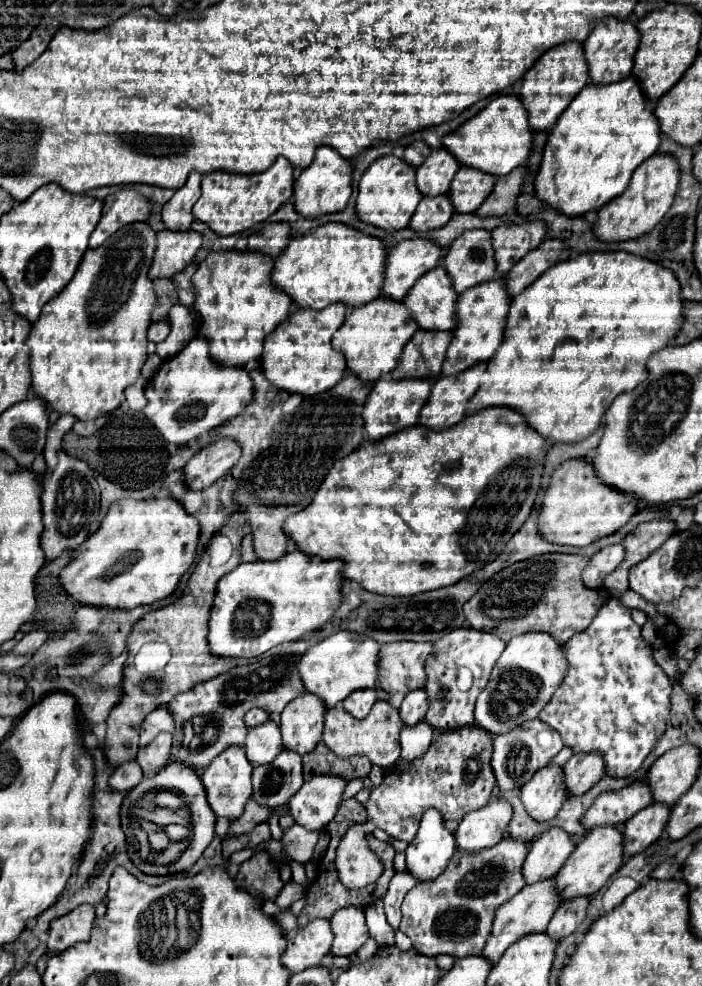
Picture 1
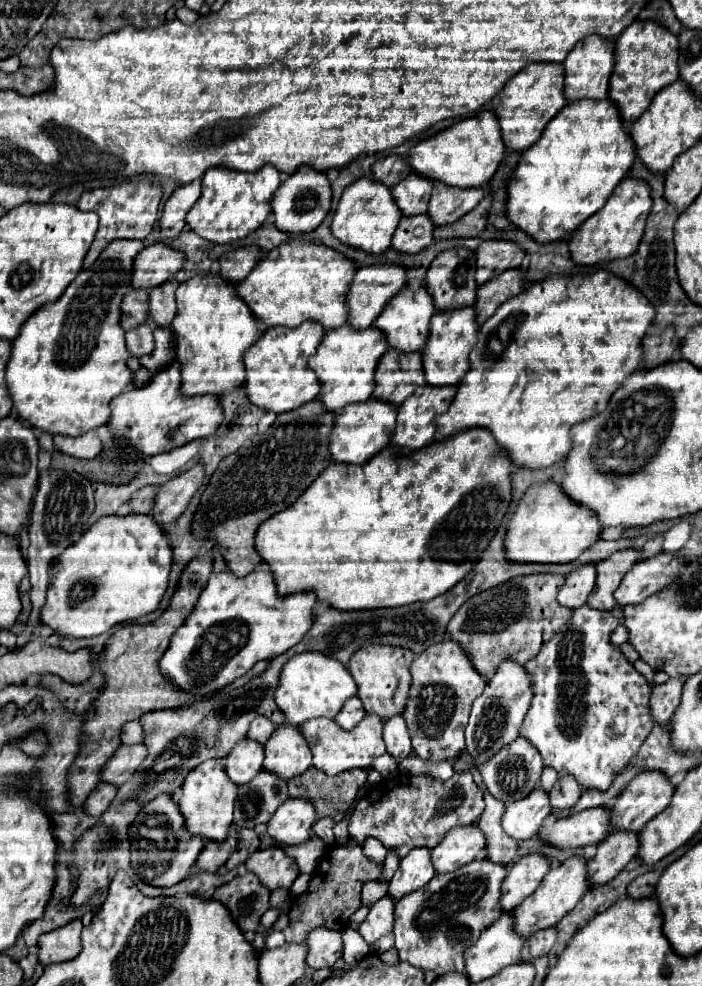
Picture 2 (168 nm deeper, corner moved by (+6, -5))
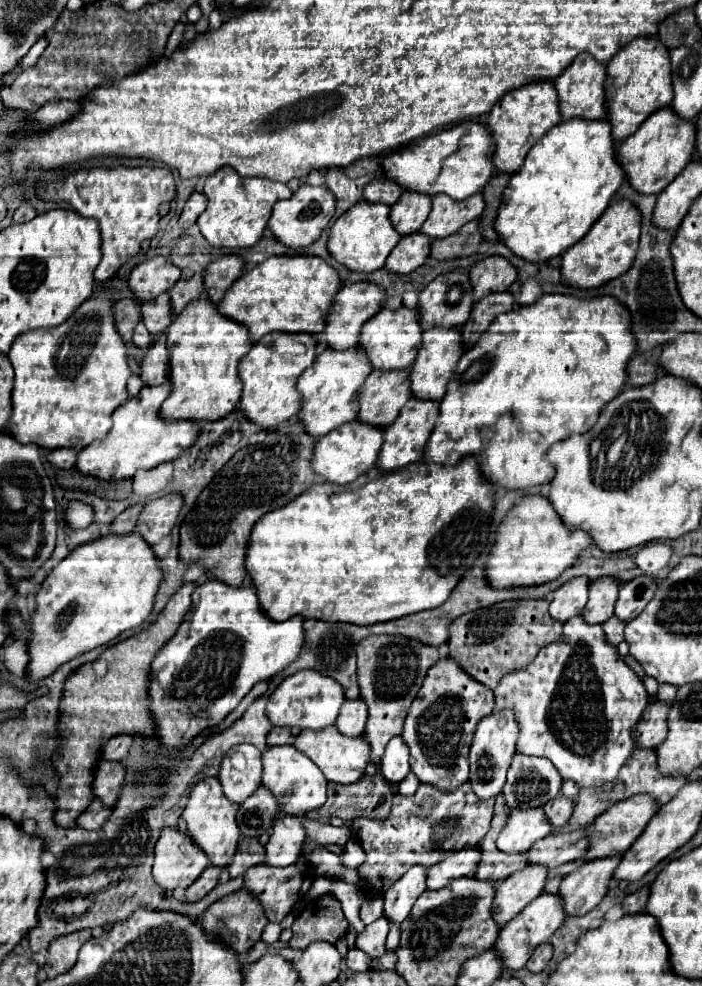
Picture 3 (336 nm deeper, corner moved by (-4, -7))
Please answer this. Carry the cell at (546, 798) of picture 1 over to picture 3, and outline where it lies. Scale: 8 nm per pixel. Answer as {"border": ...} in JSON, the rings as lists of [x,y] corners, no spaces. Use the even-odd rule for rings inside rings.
{"border":[[[516,809],[510,811],[508,823],[502,829],[496,845],[502,851],[528,851],[538,839],[552,833],[552,825],[548,823],[544,809]]]}

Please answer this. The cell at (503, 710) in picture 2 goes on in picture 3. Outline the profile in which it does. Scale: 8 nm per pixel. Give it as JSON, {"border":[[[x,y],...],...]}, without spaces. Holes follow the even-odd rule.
{"border":[[[508,709],[490,713],[478,723],[476,733],[474,733],[474,741],[470,745],[470,783],[472,783],[474,793],[480,799],[494,797],[502,791],[502,787],[506,783],[506,771],[510,767],[512,755],[516,753],[518,731],[520,731],[520,727],[516,723],[516,717]]]}

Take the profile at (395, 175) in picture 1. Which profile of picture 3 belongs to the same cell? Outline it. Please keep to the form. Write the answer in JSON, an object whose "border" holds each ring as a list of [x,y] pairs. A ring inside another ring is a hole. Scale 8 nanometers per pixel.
{"border":[[[356,203],[356,207],[350,207],[336,223],[332,225],[328,249],[336,257],[338,263],[346,265],[354,271],[376,271],[386,265],[388,255],[398,245],[400,235],[396,235],[396,227],[392,227],[392,221],[388,219],[390,207],[384,207],[384,203]]]}

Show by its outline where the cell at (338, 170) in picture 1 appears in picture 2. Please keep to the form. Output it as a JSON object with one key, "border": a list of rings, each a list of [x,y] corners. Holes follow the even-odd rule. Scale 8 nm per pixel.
{"border":[[[300,169],[294,177],[288,177],[272,197],[272,213],[276,229],[284,233],[310,233],[330,211],[332,189],[324,173],[314,173],[314,169]]]}

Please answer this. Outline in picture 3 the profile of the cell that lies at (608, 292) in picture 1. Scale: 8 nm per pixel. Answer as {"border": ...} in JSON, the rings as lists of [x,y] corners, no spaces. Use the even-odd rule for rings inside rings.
{"border":[[[548,293],[532,305],[518,305],[498,315],[476,345],[462,355],[440,403],[424,461],[454,465],[464,455],[476,455],[484,477],[504,489],[550,483],[554,467],[544,459],[548,449],[572,433],[584,433],[596,425],[604,405],[620,395],[626,385],[626,367],[638,347],[636,335],[628,331],[630,321],[628,311],[612,295],[578,299]]]}

